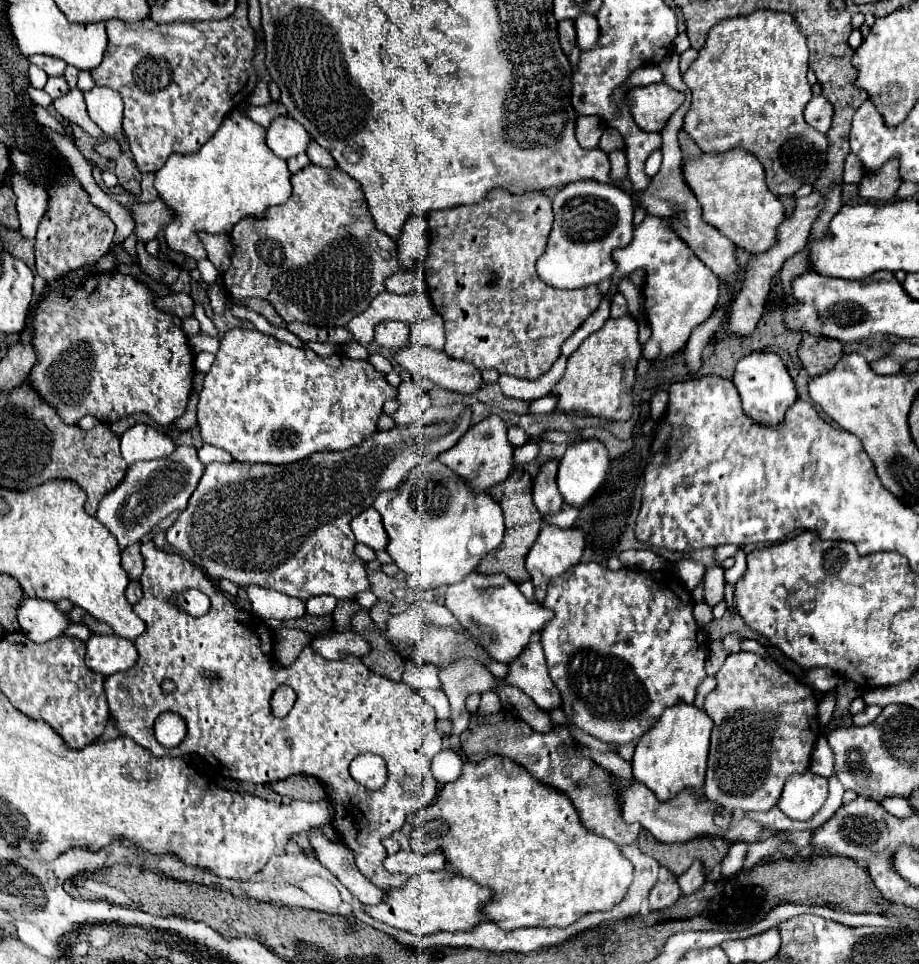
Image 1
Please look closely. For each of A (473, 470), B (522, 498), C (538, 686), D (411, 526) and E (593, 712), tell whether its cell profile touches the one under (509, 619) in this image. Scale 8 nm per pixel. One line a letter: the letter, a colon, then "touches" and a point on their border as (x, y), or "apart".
A: apart
B: touches (496, 573)
C: touches (523, 648)
D: touches (461, 581)
E: touches (552, 614)

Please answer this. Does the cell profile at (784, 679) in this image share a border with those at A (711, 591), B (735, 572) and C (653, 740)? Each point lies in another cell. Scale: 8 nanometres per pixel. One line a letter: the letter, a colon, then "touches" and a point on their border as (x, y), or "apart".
A: apart
B: apart
C: touches (708, 747)

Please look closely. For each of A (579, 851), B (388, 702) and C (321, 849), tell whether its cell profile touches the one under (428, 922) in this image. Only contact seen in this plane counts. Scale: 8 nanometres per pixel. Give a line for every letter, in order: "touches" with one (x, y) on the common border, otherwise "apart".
A: touches (479, 885)
B: touches (397, 886)
C: touches (376, 903)

